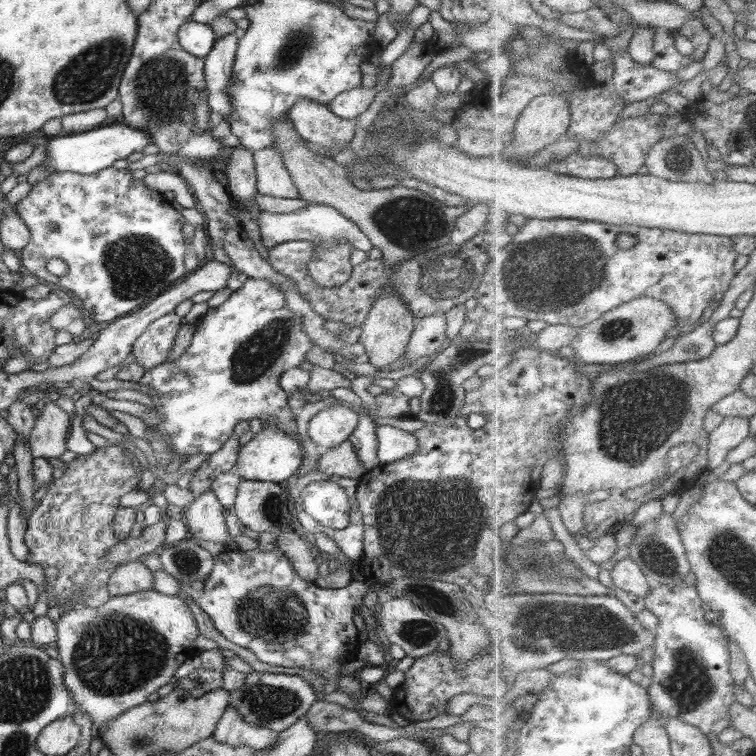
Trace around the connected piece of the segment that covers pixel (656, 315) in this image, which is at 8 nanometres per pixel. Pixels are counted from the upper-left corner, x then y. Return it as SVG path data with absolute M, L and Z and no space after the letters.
M643 297L612 310L600 321L582 328L571 346L576 350L577 358L588 364L634 364L637 358L646 359L659 353L660 344L668 338L668 332L678 326L677 318L673 307L663 300Z

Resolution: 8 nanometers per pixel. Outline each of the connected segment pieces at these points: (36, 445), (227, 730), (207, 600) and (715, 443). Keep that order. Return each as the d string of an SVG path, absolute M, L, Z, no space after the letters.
M48 400L41 413L28 436L29 450L34 458L60 458L68 450L66 438L71 429L70 414L64 413L56 400Z
M228 705L220 717L213 735L218 742L230 746L248 746L256 752L270 746L280 732L248 723L238 709Z
M278 544L274 545L274 549L269 552L260 550L260 548L246 551L242 549L225 549L220 553L220 555L215 556L214 567L212 571L204 577L204 580L194 581L190 583L190 597L208 616L211 618L216 630L225 636L229 641L238 644L238 646L243 646L252 650L259 660L266 662L266 664L271 664L274 666L285 666L288 668L305 668L306 670L313 670L314 673L320 675L326 680L324 684L323 691L325 694L334 692L334 690L339 689L339 680L341 679L340 669L343 664L355 658L356 652L360 647L360 638L358 638L358 630L354 624L354 608L358 607L358 604L363 602L363 598L369 589L368 582L362 582L357 580L352 580L348 586L340 588L328 588L319 587L313 581L308 581L302 579L295 571L290 562L290 559L284 555L284 552L280 550Z
M740 416L728 417L713 434L711 434L710 470L720 470L728 461L730 452L740 446L750 436L750 420Z

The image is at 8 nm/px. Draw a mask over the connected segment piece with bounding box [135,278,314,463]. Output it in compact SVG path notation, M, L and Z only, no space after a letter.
M248 278L244 286L232 292L224 304L209 308L198 320L191 344L178 360L158 364L143 373L142 378L135 383L154 392L150 395L150 400L154 402L154 410L160 415L160 422L147 428L152 433L160 434L160 438L168 440L172 460L180 463L194 454L214 454L230 439L234 427L240 421L249 422L253 417L261 419L262 425L277 426L279 430L289 432L293 440L297 440L304 448L297 433L296 413L288 406L287 392L280 388L282 372L298 368L306 361L306 353L314 345L312 338L304 333L302 322L302 317L294 315L287 308L283 291L266 280Z

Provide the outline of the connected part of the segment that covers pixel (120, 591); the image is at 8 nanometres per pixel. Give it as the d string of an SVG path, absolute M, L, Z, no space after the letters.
M131 561L115 568L108 579L108 594L125 595L154 589L154 572L143 562Z

